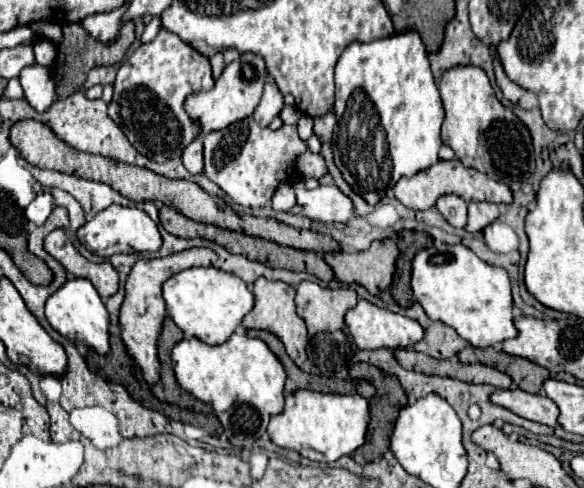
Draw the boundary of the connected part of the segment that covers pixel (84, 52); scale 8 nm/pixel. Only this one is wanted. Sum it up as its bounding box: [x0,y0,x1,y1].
[54,22,134,98]

